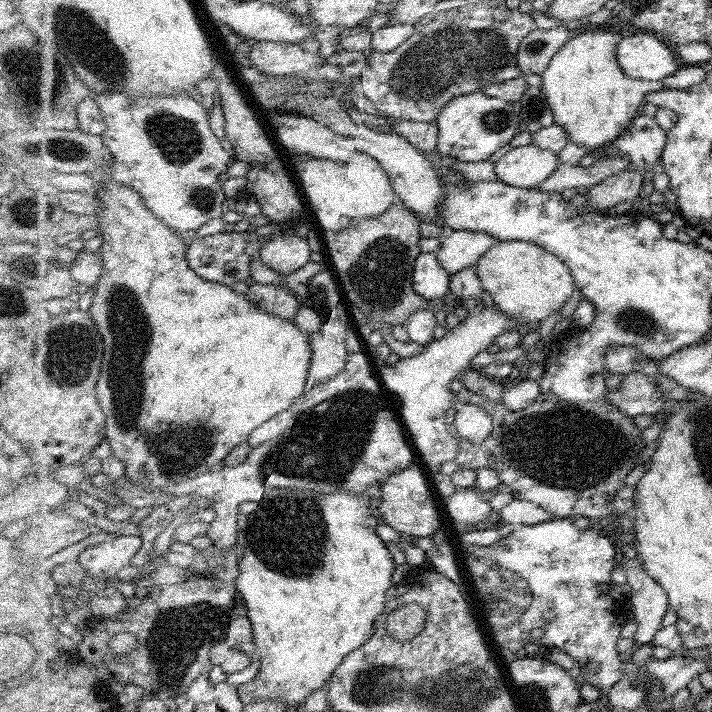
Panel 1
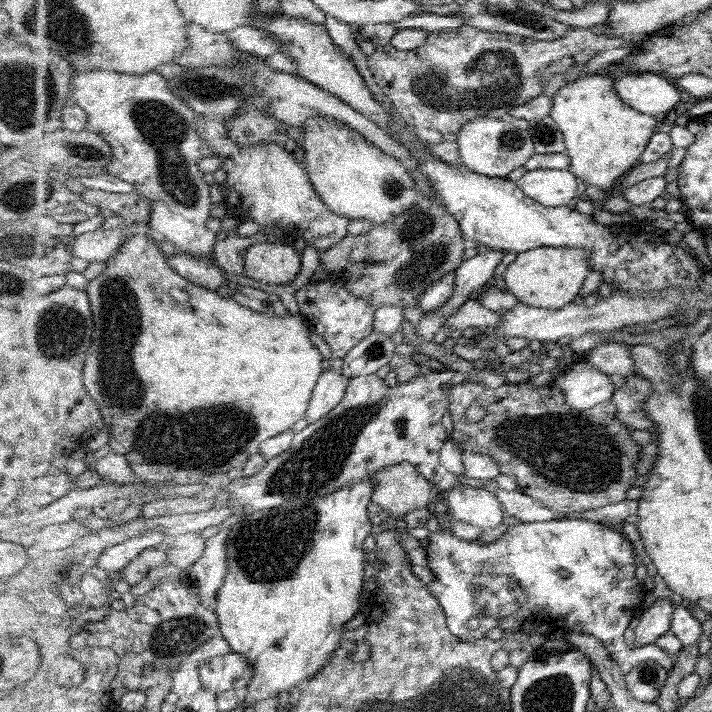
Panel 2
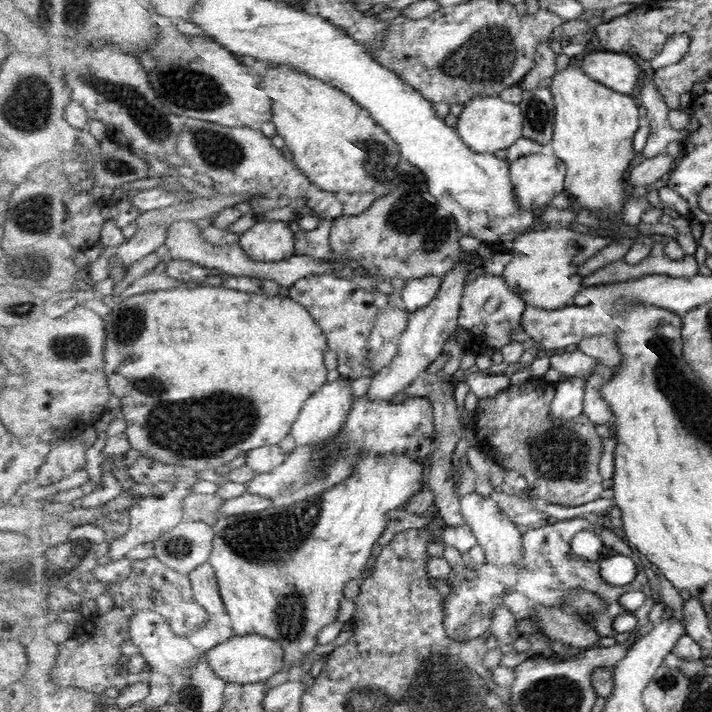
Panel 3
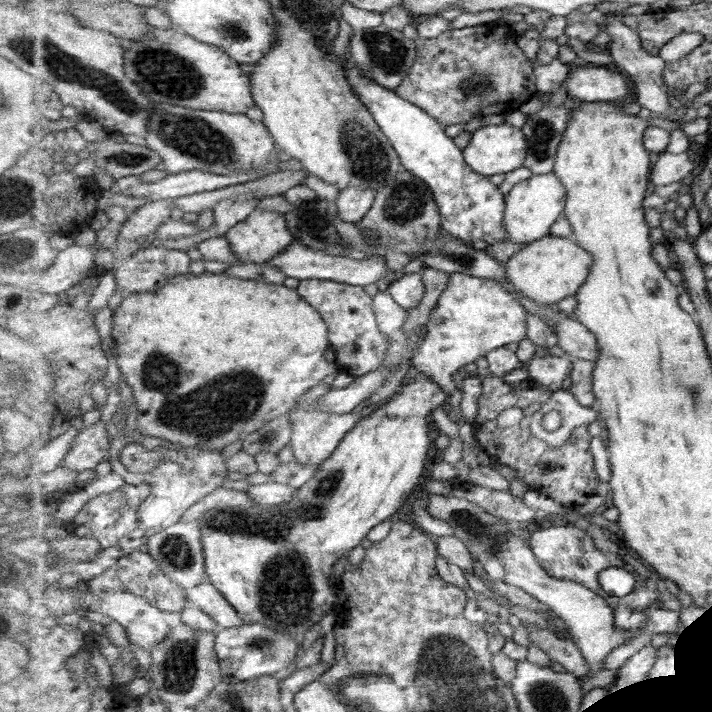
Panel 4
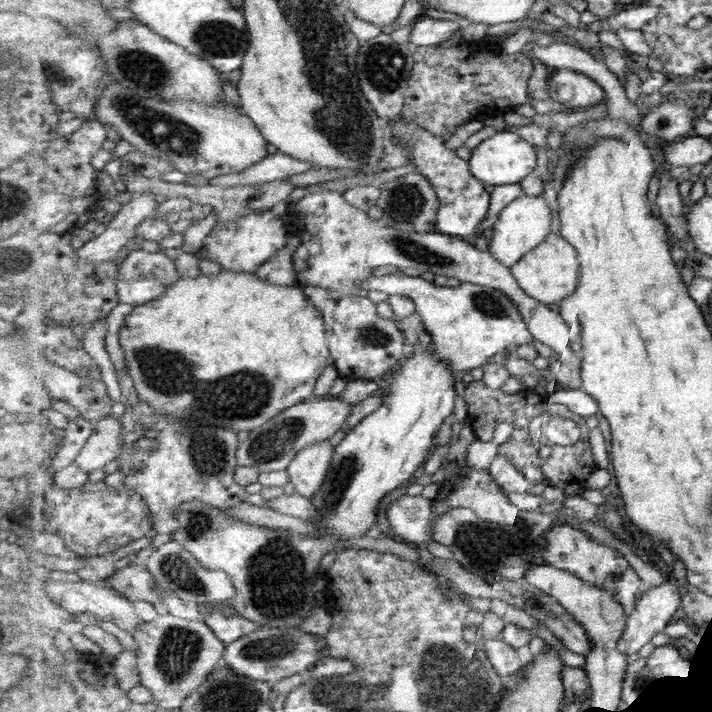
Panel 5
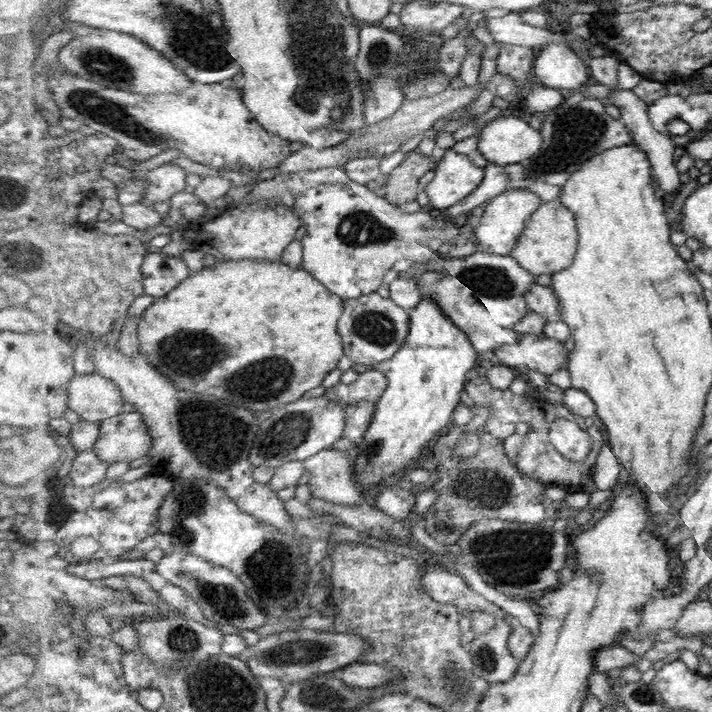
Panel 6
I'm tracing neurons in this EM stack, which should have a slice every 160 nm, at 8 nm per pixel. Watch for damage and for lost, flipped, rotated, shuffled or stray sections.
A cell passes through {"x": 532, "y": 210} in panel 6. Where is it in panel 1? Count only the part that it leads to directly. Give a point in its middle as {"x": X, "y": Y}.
{"x": 527, "y": 166}

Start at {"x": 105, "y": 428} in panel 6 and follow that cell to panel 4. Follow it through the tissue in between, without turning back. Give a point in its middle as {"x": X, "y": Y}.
{"x": 91, "y": 447}

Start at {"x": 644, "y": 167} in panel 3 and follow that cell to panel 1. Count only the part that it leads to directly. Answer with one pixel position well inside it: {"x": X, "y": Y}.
{"x": 625, "y": 187}

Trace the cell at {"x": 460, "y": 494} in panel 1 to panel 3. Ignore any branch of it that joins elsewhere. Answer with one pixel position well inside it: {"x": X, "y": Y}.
{"x": 496, "y": 532}

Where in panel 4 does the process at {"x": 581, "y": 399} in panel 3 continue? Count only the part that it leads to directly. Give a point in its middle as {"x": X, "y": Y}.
{"x": 574, "y": 415}

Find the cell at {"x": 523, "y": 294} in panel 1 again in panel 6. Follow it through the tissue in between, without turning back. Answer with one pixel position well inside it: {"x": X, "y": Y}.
{"x": 549, "y": 247}

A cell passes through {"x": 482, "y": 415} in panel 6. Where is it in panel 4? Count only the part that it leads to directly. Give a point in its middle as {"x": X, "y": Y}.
{"x": 502, "y": 504}

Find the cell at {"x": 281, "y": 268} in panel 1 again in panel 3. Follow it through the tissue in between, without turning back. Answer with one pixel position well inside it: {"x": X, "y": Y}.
{"x": 272, "y": 241}

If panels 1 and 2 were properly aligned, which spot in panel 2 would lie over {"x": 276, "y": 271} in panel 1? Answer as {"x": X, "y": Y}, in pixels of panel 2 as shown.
{"x": 265, "y": 288}

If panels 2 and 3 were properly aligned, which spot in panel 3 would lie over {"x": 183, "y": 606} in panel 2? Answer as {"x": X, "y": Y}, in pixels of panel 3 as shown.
{"x": 186, "y": 602}

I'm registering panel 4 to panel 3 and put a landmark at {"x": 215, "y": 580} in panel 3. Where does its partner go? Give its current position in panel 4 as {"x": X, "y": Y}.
{"x": 212, "y": 576}

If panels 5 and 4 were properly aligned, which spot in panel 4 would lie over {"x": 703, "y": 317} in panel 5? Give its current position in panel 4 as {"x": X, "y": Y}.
{"x": 701, "y": 325}

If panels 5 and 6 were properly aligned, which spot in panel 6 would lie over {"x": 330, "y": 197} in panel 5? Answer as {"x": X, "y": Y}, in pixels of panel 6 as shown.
{"x": 340, "y": 196}

